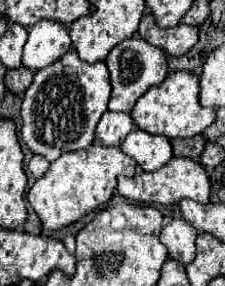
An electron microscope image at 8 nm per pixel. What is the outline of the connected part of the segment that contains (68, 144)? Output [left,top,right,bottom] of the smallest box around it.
[21,50,109,162]

